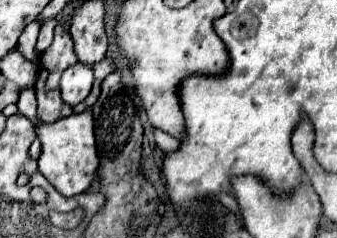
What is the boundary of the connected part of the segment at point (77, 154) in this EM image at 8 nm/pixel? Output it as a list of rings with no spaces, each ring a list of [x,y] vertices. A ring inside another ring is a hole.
[[[89,111],[63,117],[55,123],[43,123],[35,129],[37,137],[43,143],[43,153],[39,157],[41,175],[63,195],[75,197],[91,187],[95,181],[95,171],[99,167],[99,155],[93,133],[93,117]]]

